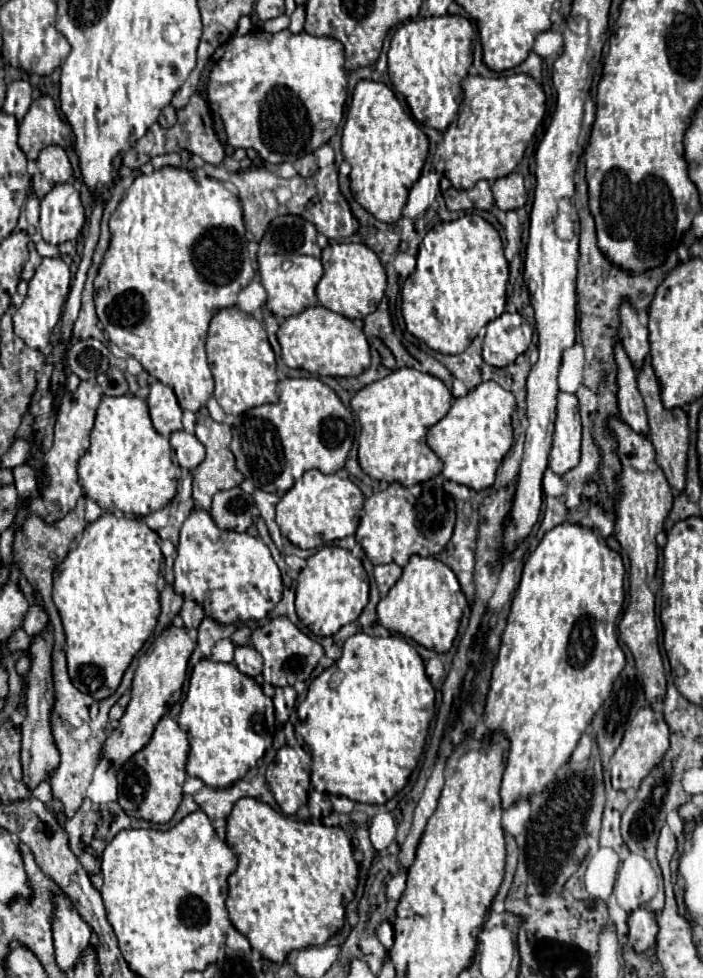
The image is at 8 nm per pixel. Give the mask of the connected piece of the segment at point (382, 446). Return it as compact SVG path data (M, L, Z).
M397 369L387 377L365 385L351 399L351 409L361 423L359 465L377 481L399 481L401 485L417 485L441 473L441 459L429 449L425 437L429 427L443 419L451 407L453 395L435 375L417 369Z

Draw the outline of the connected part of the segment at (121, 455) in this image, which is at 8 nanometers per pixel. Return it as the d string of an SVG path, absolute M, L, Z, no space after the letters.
M121 395L121 397L103 397L95 425L91 431L91 447L89 451L79 459L81 467L81 487L87 497L91 497L97 505L103 509L119 509L127 515L145 517L161 507L165 507L175 491L177 491L177 467L171 461L171 447L169 439L159 435L151 423L147 403L135 395Z

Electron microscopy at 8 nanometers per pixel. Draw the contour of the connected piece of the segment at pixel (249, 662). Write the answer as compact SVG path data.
M235 645L235 665L241 673L249 677L257 677L261 673L261 653L253 649L253 645Z

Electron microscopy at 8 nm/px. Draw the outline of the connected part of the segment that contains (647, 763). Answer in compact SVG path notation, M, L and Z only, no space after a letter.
M641 707L637 715L631 719L629 727L625 729L623 741L615 755L611 757L611 783L615 789L637 789L641 779L661 761L663 753L669 749L669 725L665 717L651 707Z

